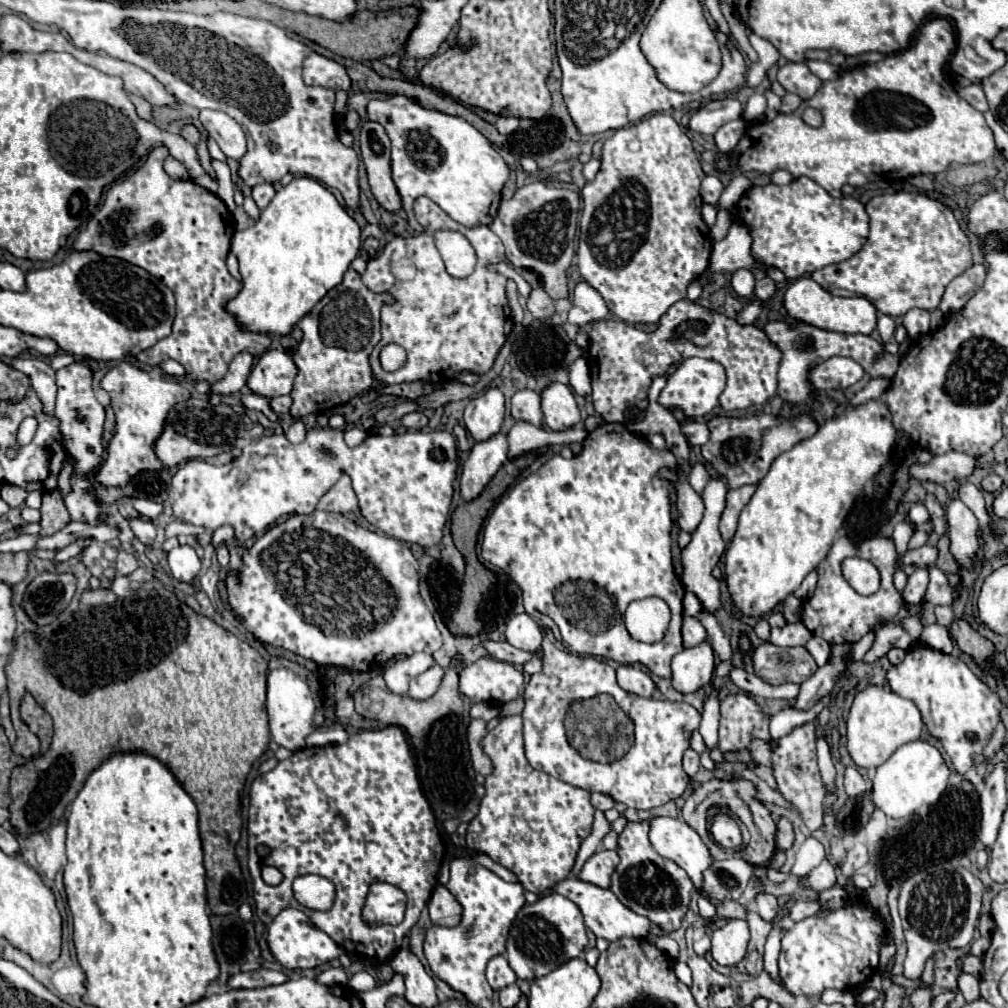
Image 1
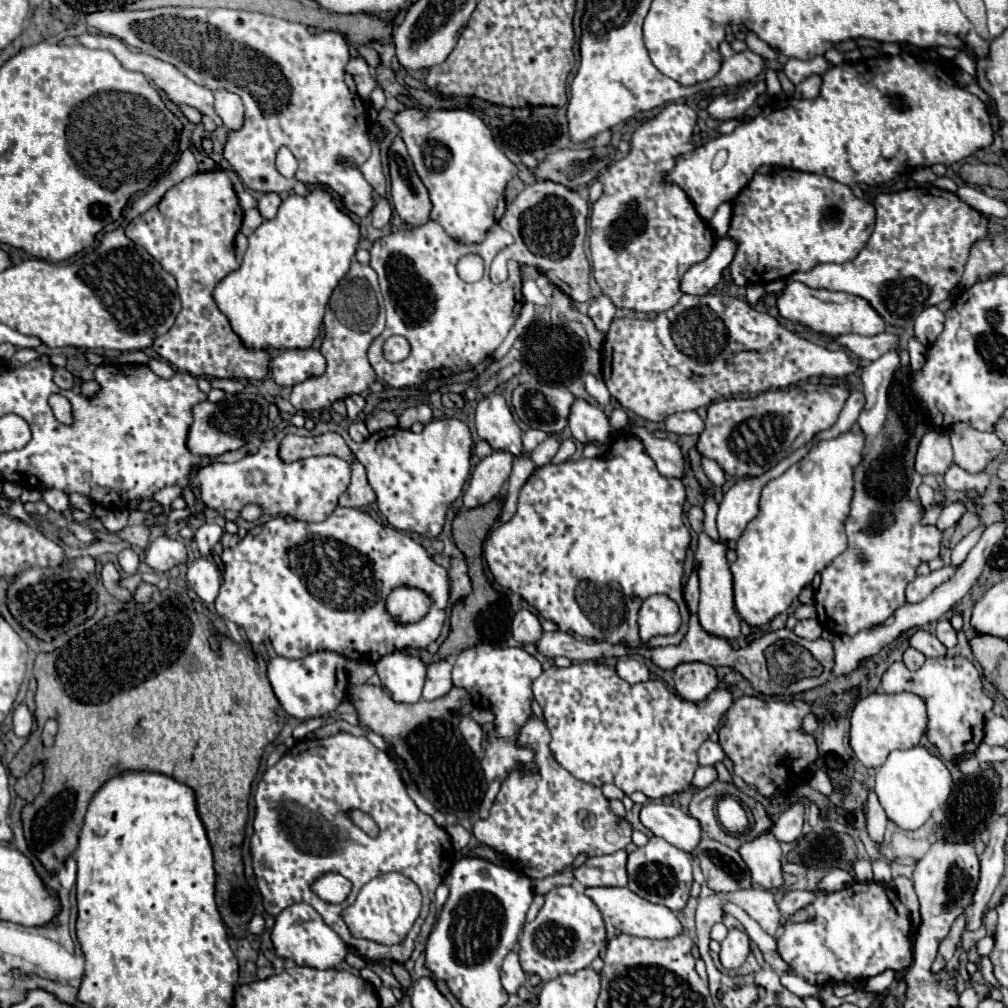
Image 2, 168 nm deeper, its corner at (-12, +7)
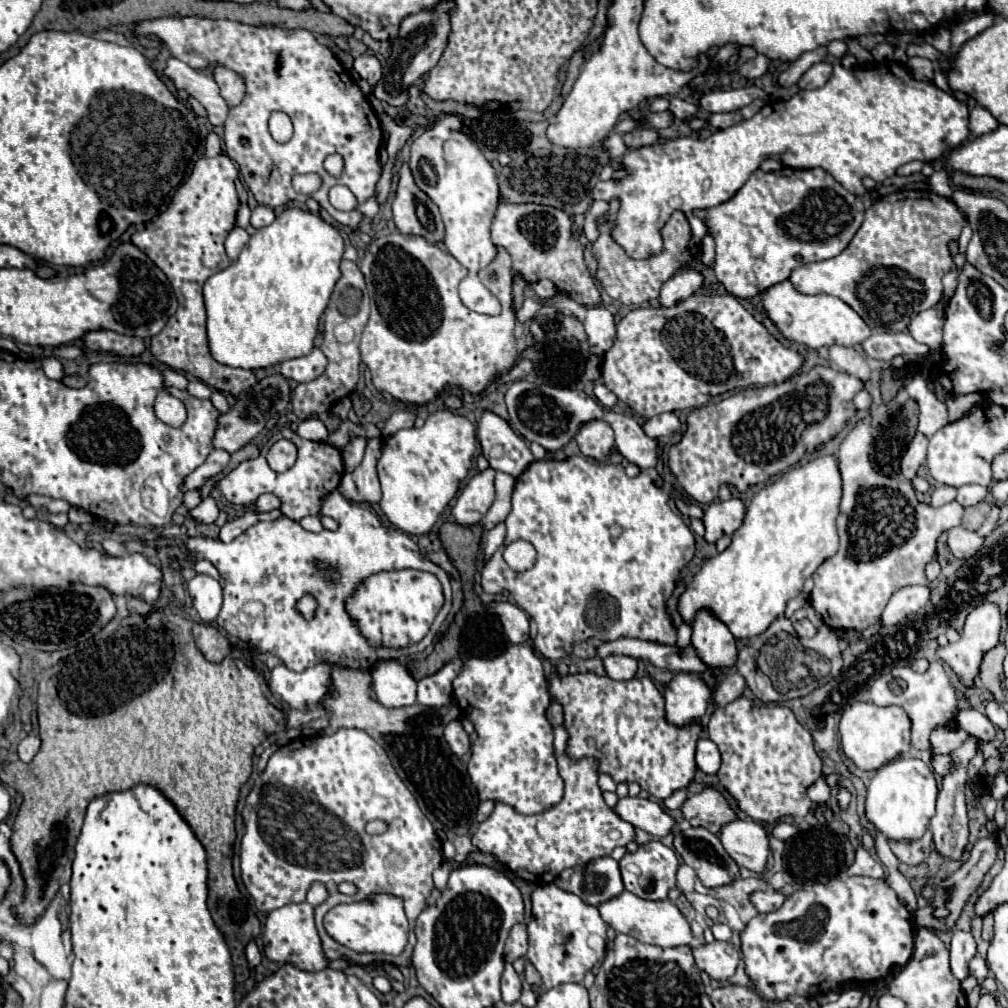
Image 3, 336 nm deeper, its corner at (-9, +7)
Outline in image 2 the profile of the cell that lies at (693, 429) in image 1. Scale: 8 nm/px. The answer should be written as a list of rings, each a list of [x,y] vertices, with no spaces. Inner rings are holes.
[[[679,412],[671,414],[665,420],[665,430],[673,434],[701,434],[705,428],[705,420],[697,412]]]

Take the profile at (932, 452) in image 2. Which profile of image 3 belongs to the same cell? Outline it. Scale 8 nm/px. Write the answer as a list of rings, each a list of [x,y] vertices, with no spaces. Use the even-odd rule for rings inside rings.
[[[916,434],[910,442],[910,446],[906,448],[902,460],[900,460],[900,472],[912,480],[916,476],[918,466],[924,464],[926,460],[926,448],[928,448],[928,438],[924,434]]]

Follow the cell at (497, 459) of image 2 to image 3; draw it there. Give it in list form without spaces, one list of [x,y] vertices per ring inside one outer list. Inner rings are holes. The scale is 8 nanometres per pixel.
[[[488,468],[480,474],[476,474],[466,488],[462,490],[460,498],[456,500],[452,508],[452,516],[456,524],[472,526],[478,524],[494,500],[494,470]]]

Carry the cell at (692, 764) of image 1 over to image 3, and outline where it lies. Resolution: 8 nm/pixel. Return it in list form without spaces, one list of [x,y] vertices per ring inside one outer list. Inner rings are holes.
[[[700,738],[696,746],[696,764],[706,774],[716,774],[720,768],[720,752],[708,738]]]

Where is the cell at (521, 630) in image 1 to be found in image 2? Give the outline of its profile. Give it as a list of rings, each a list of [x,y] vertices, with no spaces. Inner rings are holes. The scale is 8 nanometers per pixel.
[[[519,610],[515,614],[511,632],[513,632],[515,640],[521,644],[535,644],[543,636],[543,628],[541,628],[537,614],[533,614],[529,610]]]

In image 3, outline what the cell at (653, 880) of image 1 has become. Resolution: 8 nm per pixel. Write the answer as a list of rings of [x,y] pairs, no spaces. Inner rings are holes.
[[[652,840],[620,860],[624,888],[638,898],[666,900],[668,890],[676,886],[678,864],[672,848]]]

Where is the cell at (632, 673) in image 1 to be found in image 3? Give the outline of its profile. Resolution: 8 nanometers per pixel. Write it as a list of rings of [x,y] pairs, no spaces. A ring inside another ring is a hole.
[[[612,654],[612,656],[606,656],[602,662],[604,662],[606,674],[612,680],[632,680],[636,674],[636,658]]]

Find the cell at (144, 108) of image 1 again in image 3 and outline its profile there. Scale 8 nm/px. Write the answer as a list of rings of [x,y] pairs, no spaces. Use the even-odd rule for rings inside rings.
[[[212,132],[206,136],[206,156],[218,156],[222,152],[222,144],[220,138]]]

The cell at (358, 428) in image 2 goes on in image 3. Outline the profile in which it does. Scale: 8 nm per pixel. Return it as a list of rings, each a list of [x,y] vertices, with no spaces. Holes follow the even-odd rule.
[[[354,438],[344,450],[342,450],[342,460],[344,460],[344,470],[352,472],[360,458],[364,456],[364,448],[366,448],[366,438]]]

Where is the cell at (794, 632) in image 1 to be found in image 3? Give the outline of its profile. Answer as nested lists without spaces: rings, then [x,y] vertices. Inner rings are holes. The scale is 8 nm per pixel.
[[[798,620],[794,622],[794,628],[800,638],[812,638],[816,634],[816,626],[810,620]]]

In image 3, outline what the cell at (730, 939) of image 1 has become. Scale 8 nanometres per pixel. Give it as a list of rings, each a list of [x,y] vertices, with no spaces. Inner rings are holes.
[[[712,942],[712,944],[700,944],[692,948],[696,966],[700,970],[706,970],[706,974],[712,980],[726,982],[738,968],[740,962],[740,950],[732,942]]]

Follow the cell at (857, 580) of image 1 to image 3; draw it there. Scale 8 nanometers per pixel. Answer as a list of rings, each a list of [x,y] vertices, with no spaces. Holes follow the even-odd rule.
[[[820,456],[810,464],[802,464],[784,472],[776,482],[766,484],[746,508],[742,526],[732,534],[732,544],[724,552],[704,560],[702,568],[688,582],[678,600],[678,612],[682,620],[690,624],[704,608],[712,612],[720,622],[724,622],[734,638],[752,638],[760,632],[766,632],[768,626],[780,614],[784,614],[786,602],[802,592],[804,580],[812,576],[812,572],[836,552],[836,516],[840,496],[842,480],[834,456]]]

